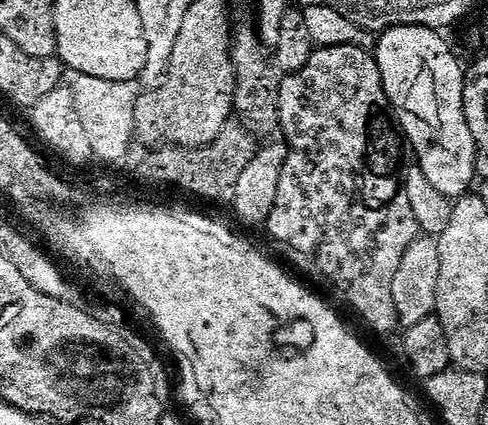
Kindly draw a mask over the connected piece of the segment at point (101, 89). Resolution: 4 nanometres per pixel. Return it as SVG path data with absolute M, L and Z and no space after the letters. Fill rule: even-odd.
M76 75L72 79L71 89L75 96L75 109L79 120L91 140L94 159L105 162L117 162L129 154L129 145L134 145L135 104L139 97L138 83L99 80L99 76Z

